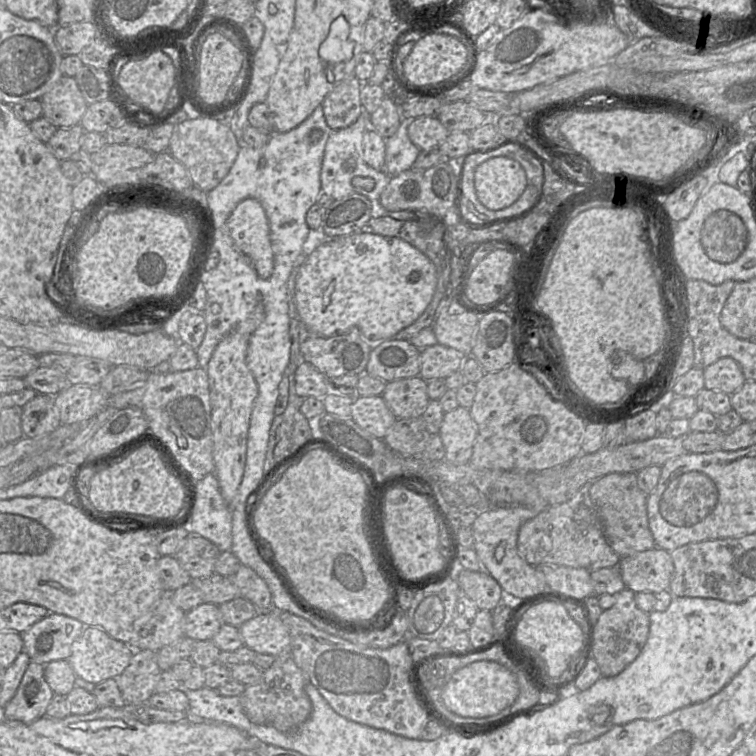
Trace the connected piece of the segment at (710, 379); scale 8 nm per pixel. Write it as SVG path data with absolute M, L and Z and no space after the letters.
M723 357L703 370L704 388L733 394L745 383L739 364L731 357Z

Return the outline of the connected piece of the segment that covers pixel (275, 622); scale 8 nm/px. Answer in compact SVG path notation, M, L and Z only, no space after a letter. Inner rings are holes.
M273 607L268 610L268 611L260 611L255 617L252 619L246 621L242 625L239 626L239 630L244 642L244 645L247 646L248 648L252 649L255 651L257 654L268 654L272 656L279 656L279 655L290 655L290 634L289 634L289 629L288 627L282 622L282 620L278 616L278 611L284 611L284 610L274 610Z

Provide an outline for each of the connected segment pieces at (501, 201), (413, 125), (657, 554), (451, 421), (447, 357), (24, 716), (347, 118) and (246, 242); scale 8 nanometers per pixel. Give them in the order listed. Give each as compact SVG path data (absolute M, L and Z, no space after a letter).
M493 157L476 168L474 186L480 203L489 210L499 211L521 197L527 187L527 177L517 161Z
M436 116L417 117L408 126L409 139L421 151L439 147L449 133Z
M659 547L621 557L618 568L626 588L654 594L669 590L675 569L670 552Z
M458 406L444 413L438 435L445 448L446 461L454 465L469 462L477 437L477 425L468 408Z
M440 344L420 349L421 369L419 376L426 381L445 379L461 370L465 358L458 351Z
M31 661L13 698L5 706L5 720L30 724L46 716L53 691L44 678L44 666Z
M352 75L338 84L324 99L322 108L332 130L346 128L364 112L360 103L362 82Z
M253 198L238 203L228 218L228 231L235 246L253 263L261 279L271 276L274 258L269 223L264 208Z

